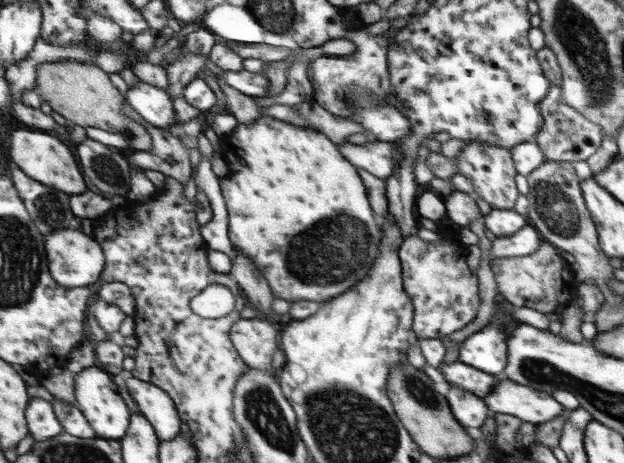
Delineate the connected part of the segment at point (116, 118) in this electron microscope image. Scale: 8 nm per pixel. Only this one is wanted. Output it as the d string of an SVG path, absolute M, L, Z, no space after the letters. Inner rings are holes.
M78 60L46 62L39 65L38 72L38 90L54 111L63 114L72 124L95 126L108 132L127 135L128 143L132 148L140 150L145 156L150 155L150 150L154 148L152 134L146 130L146 126L123 115L124 102L127 98L112 82L109 72L98 63L78 62Z

